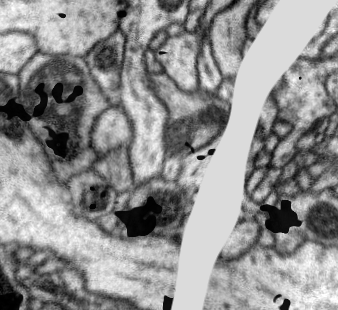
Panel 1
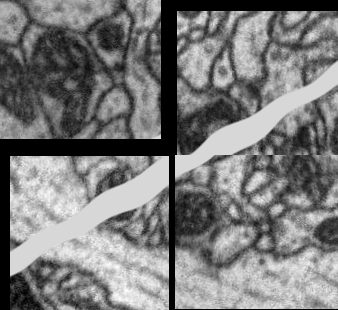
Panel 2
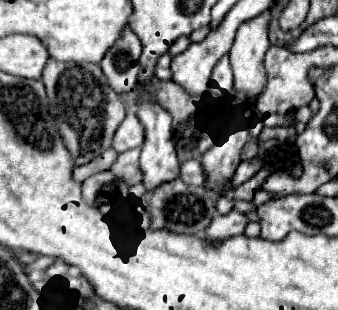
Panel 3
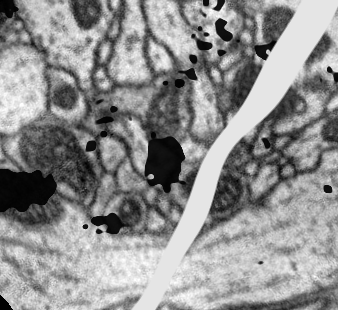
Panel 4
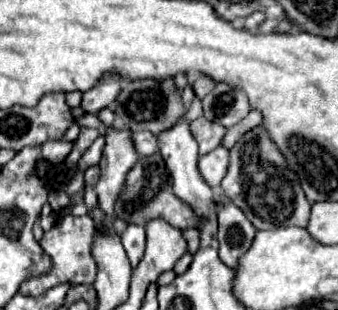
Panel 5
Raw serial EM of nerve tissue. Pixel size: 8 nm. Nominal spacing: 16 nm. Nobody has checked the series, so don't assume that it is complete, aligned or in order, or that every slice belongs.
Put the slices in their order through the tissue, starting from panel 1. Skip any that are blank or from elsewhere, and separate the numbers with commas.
1, 2, 5, 3, 4

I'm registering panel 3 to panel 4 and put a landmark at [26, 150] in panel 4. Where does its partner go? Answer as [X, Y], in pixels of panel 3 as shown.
[61, 83]

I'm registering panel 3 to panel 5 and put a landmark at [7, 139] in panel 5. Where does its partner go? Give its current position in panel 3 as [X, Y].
[324, 204]

